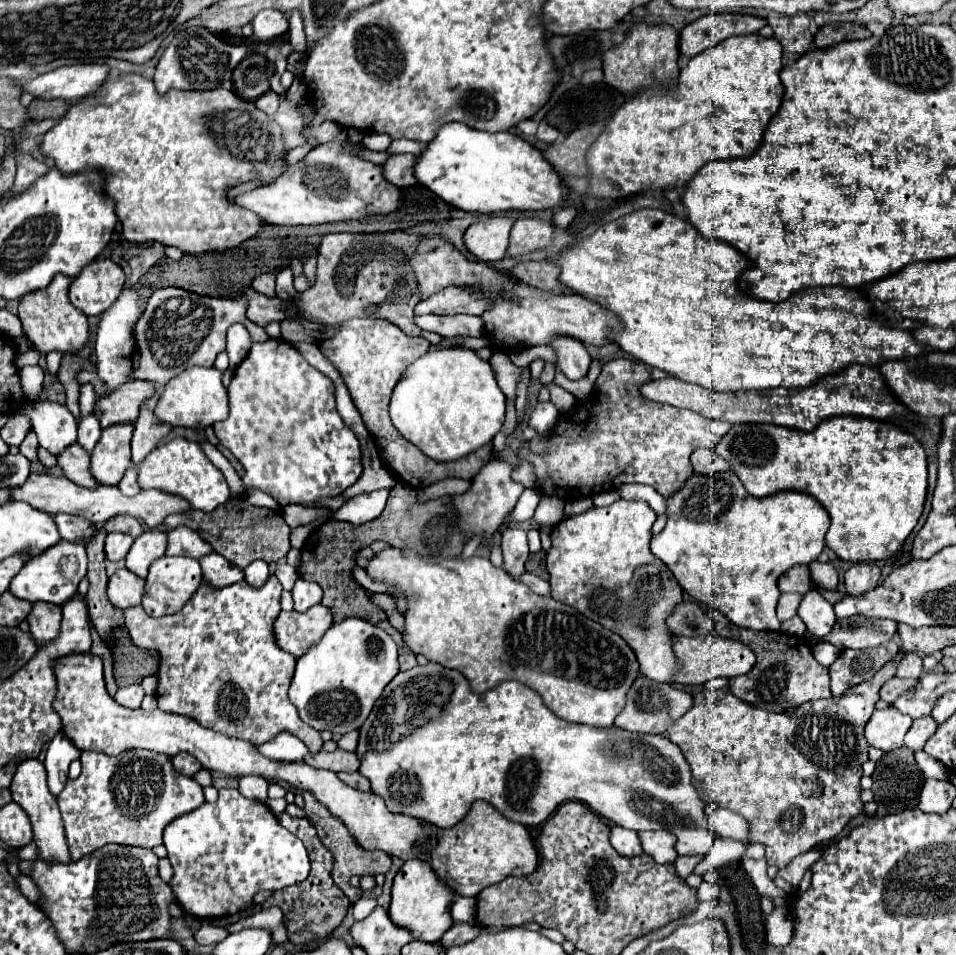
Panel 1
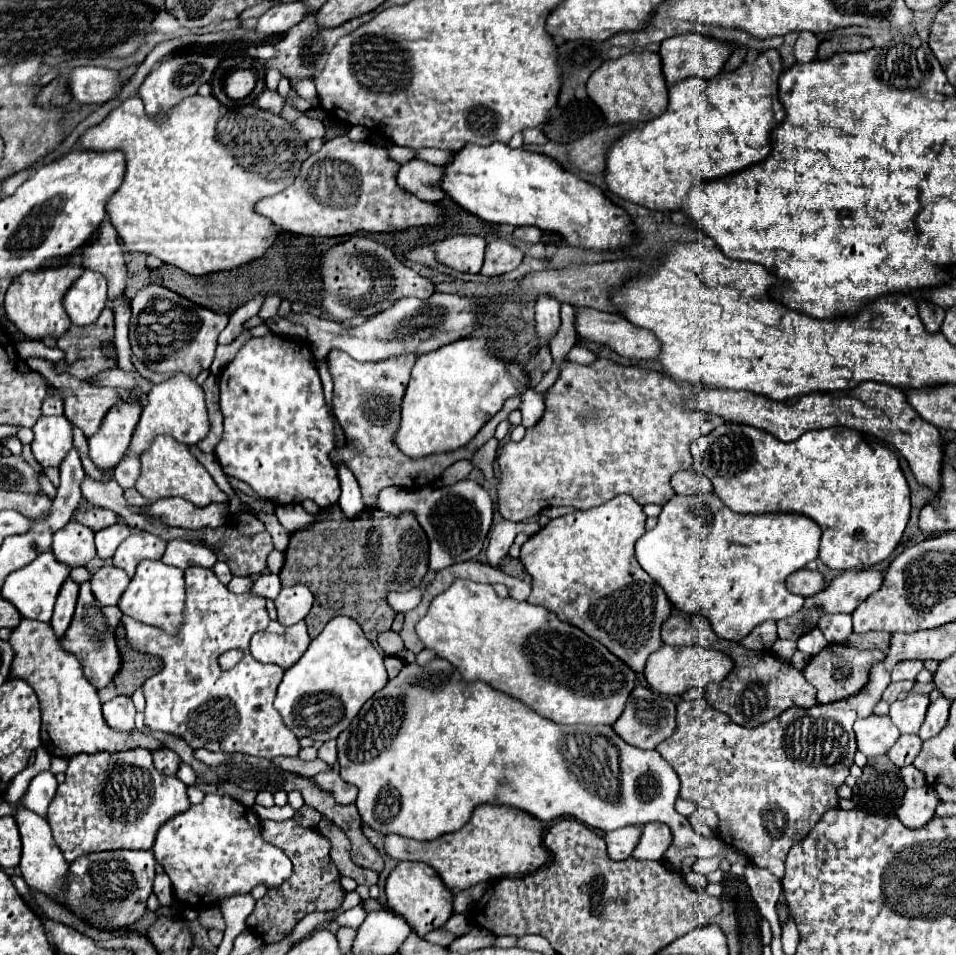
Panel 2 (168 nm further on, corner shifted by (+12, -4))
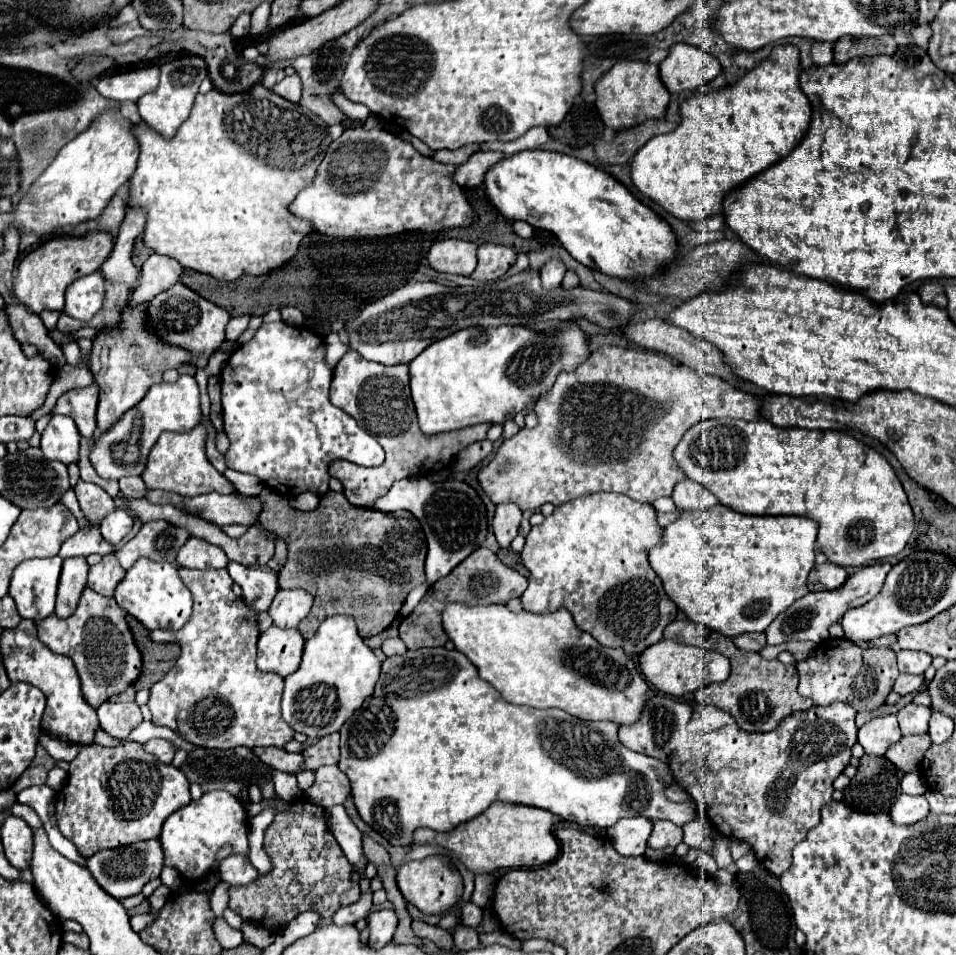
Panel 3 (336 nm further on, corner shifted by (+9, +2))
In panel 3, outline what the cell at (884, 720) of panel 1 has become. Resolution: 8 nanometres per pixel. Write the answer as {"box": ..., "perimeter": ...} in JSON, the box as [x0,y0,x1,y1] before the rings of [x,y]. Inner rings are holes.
{"box":[857,715,901,755],"perimeter":[[[895,715],[871,719],[857,733],[857,741],[861,743],[867,755],[885,755],[885,751],[899,739],[901,739],[901,731]]]}

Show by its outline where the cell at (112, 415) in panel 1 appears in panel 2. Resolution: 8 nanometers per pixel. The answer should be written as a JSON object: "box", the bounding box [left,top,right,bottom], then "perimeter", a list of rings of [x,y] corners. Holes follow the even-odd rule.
{"box":[26,357,122,437],"perimeter":[[[30,357],[30,359],[26,361],[26,364],[31,371],[42,373],[54,387],[58,387],[58,389],[64,391],[64,415],[70,419],[70,423],[78,425],[78,427],[84,431],[86,437],[94,435],[94,433],[98,431],[98,427],[100,427],[104,415],[106,415],[114,405],[118,405],[118,403],[122,401],[120,393],[118,393],[114,387],[96,387],[96,385],[88,385],[86,381],[78,381],[78,379],[66,375],[66,373],[64,373],[64,375],[58,375],[58,373],[54,373],[54,369],[52,369],[54,365],[52,365],[50,361],[46,361],[46,359]]]}

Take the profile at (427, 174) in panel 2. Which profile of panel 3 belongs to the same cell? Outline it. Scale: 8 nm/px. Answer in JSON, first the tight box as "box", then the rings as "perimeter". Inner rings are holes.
{"box":[453,151,503,187],"perimeter":[[[479,151],[479,153],[475,153],[467,163],[463,163],[463,165],[457,167],[453,179],[455,179],[461,187],[481,187],[487,169],[489,169],[491,165],[495,165],[495,161],[501,161],[501,159],[503,159],[503,153]]]}

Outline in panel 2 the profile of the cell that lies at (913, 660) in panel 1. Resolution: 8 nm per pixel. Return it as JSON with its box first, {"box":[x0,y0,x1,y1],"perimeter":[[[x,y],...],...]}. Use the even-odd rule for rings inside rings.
{"box":[892,661,924,681],"perimeter":[[[900,661],[892,671],[892,681],[906,681],[906,679],[914,681],[922,667],[924,667],[922,661]]]}

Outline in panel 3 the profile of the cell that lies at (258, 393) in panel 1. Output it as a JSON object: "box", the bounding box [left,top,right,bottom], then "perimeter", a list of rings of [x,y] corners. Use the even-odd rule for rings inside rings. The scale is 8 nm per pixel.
{"box":[221,321,385,497],"perimeter":[[[277,321],[277,323],[263,323],[259,327],[259,331],[255,333],[255,337],[251,341],[247,341],[245,345],[241,345],[237,351],[231,353],[227,365],[221,371],[221,407],[223,407],[223,429],[231,441],[231,447],[225,455],[225,463],[229,469],[233,471],[241,471],[241,473],[251,473],[257,475],[269,489],[275,489],[279,495],[283,497],[295,497],[299,493],[311,491],[315,495],[325,495],[329,491],[329,463],[335,459],[345,459],[351,461],[355,465],[363,465],[363,467],[377,467],[383,463],[385,453],[383,447],[375,441],[375,437],[371,437],[369,433],[365,433],[363,429],[359,429],[359,425],[351,419],[351,415],[347,415],[345,411],[341,411],[339,407],[331,405],[329,401],[329,383],[333,377],[331,367],[325,363],[325,341],[311,329],[303,327],[303,325],[289,325],[285,321]]]}

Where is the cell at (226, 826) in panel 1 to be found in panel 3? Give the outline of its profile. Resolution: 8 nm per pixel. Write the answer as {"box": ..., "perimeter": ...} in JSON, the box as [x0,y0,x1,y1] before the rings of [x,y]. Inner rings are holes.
{"box":[159,791,249,879],"perimeter":[[[209,791],[201,799],[175,811],[165,823],[159,837],[165,851],[165,865],[175,867],[189,879],[205,877],[215,863],[215,855],[223,845],[233,845],[233,853],[249,853],[247,813],[243,805],[227,791]]]}

